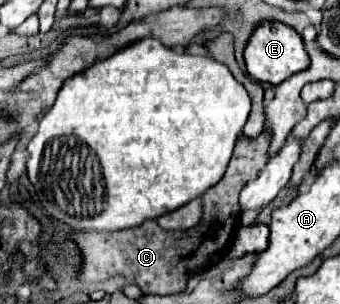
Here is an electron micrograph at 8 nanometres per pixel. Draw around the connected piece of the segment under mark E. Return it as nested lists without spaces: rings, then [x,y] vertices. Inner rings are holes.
[[[261,22],[247,42],[245,64],[247,64],[247,72],[253,80],[279,86],[289,76],[303,72],[309,64],[309,56],[303,48],[301,36],[293,28],[289,28],[281,22]]]

